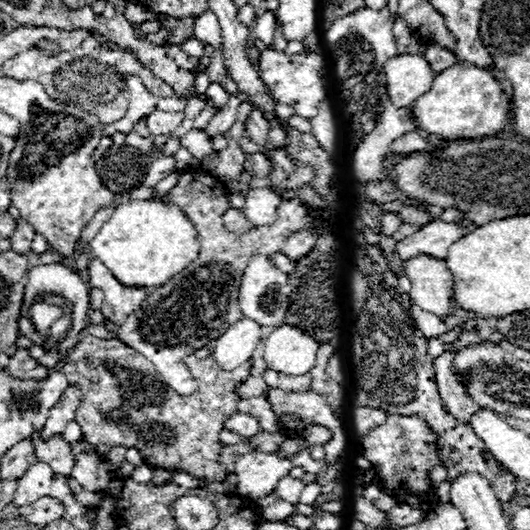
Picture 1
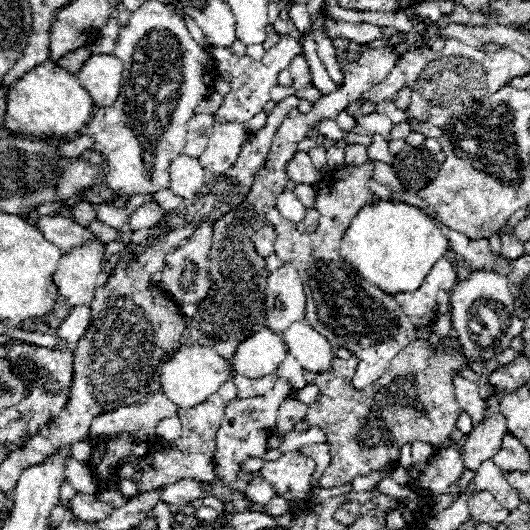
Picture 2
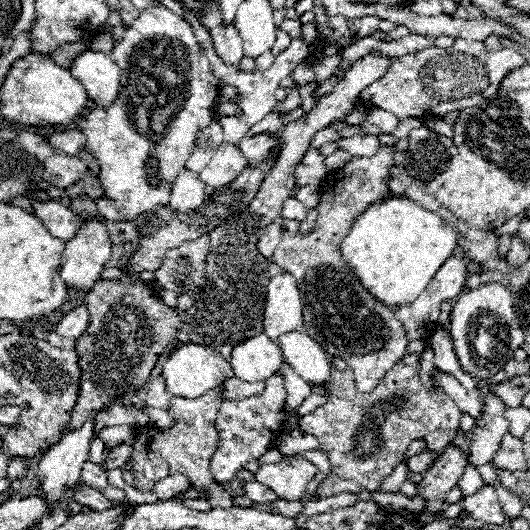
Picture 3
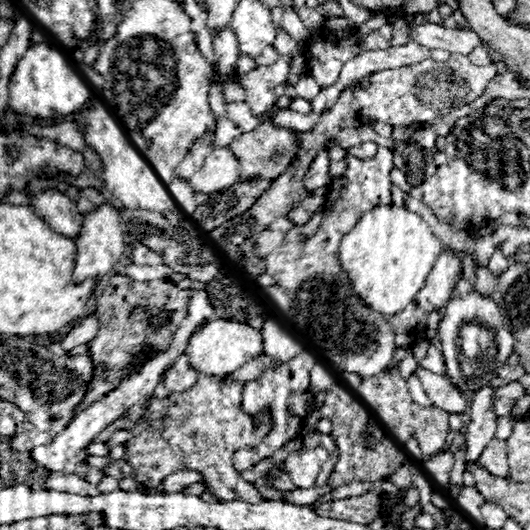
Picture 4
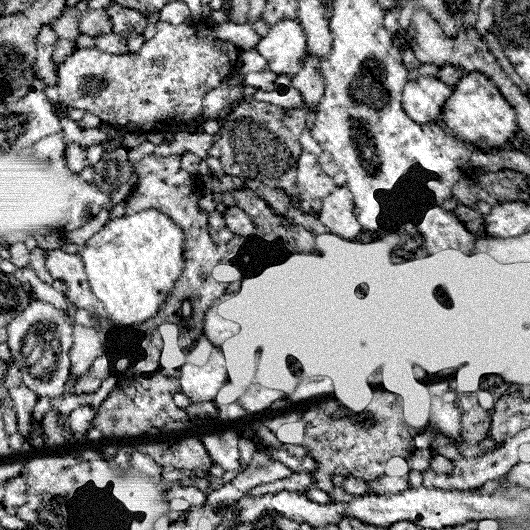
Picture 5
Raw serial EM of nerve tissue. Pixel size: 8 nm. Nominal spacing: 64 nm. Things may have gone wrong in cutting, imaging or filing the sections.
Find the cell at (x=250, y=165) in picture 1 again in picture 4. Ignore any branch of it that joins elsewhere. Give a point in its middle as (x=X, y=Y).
(x=318, y=174)

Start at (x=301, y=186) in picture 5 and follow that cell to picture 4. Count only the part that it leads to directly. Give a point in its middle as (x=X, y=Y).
(x=219, y=174)

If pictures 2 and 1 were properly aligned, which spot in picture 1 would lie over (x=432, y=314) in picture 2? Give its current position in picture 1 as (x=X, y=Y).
(x=106, y=313)

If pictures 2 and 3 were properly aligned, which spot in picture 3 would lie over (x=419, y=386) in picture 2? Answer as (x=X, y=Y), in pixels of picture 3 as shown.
(x=417, y=396)

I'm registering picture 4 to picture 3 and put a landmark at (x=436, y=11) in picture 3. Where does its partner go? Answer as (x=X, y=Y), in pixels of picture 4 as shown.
(x=429, y=24)

